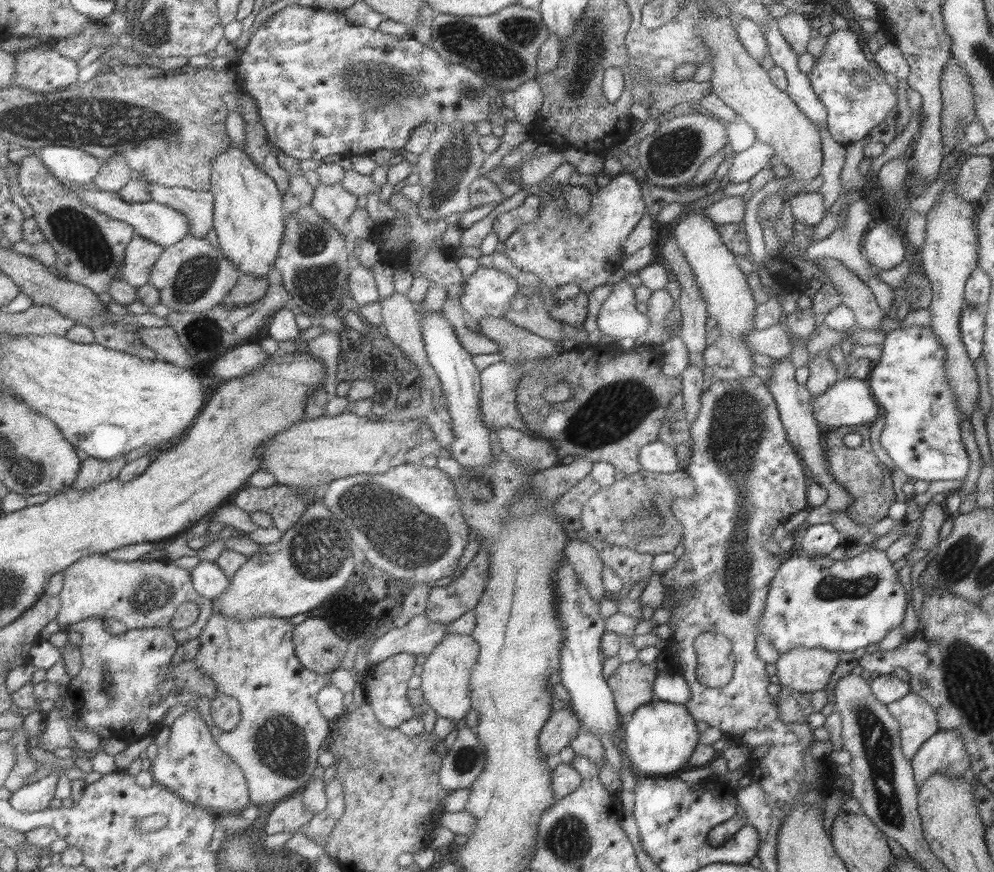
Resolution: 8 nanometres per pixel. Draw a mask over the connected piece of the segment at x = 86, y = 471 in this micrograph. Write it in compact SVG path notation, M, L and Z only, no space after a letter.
M125 454L113 460L101 460L88 456L82 463L81 472L71 486L73 489L92 490L99 484L118 479L121 470L128 464Z

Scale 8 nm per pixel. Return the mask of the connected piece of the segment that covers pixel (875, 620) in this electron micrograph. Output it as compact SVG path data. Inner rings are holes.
M870 548L843 560L826 556L808 558L795 553L779 565L769 583L756 633L767 635L779 655L795 647L853 652L868 644L878 643L889 630L901 625L905 607L905 588L885 551Z

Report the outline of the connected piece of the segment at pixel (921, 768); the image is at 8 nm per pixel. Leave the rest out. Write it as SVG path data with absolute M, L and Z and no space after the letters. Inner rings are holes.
M939 730L919 747L910 760L918 787L930 774L959 778L970 772L969 753L957 730Z

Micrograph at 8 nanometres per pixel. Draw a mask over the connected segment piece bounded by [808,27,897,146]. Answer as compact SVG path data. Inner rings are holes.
M850 27L833 28L827 36L821 57L818 61L814 61L808 73L810 85L826 110L825 126L828 128L828 133L835 142L843 146L863 139L871 128L875 128L879 122L883 122L889 116L897 104L897 99L891 92L891 86L883 79L882 68L873 61L867 60L861 49L862 46L857 42L857 33ZM859 69L867 72L869 76L866 78L867 87L861 87L861 89L850 83L851 70Z

